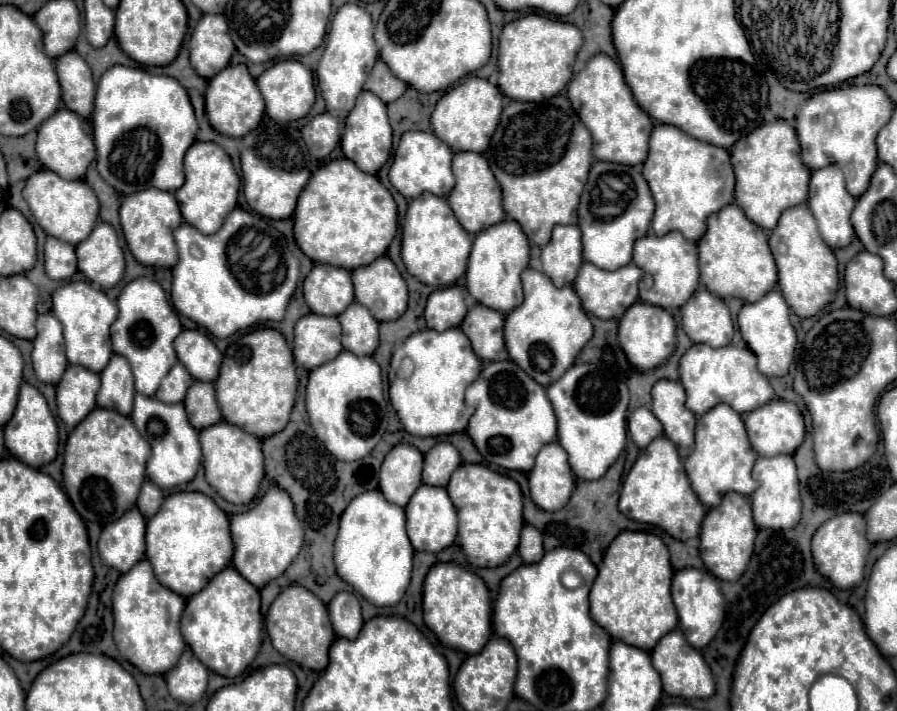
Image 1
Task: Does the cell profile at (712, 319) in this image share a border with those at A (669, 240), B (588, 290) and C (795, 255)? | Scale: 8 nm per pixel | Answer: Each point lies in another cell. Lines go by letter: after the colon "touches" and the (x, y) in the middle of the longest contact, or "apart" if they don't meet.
A: touches (689, 297)
B: apart
C: apart

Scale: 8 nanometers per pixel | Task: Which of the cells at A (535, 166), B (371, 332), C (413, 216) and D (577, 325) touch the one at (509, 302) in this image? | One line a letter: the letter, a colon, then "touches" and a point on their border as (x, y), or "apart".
A: touches (521, 228)
B: apart
C: touches (468, 257)
D: touches (523, 292)

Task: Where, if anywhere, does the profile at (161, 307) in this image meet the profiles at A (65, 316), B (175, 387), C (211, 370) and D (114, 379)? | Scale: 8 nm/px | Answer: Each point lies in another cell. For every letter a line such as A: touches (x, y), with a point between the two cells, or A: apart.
A: touches (111, 325)
B: touches (164, 377)
C: touches (174, 346)
D: touches (130, 368)

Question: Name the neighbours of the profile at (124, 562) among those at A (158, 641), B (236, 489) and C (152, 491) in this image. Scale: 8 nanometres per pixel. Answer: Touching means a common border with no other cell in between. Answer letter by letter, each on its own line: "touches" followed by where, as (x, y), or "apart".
A: touches (133, 565)
B: apart
C: touches (140, 512)

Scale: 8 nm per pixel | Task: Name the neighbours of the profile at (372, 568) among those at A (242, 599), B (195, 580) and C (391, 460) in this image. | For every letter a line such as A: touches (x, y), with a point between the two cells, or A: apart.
A: apart
B: apart
C: touches (388, 500)

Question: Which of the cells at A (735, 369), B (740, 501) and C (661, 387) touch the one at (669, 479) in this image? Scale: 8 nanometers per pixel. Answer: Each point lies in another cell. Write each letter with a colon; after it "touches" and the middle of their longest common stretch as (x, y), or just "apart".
A: apart
B: touches (701, 523)
C: touches (673, 444)

